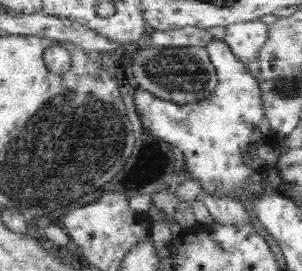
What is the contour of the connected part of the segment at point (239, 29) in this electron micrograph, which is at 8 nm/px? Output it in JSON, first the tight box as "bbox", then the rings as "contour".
{"bbox":[224,19,267,64],"contour":[[[261,19],[236,20],[225,27],[224,41],[242,64],[248,63],[256,57],[257,49],[264,43],[267,28]]]}

